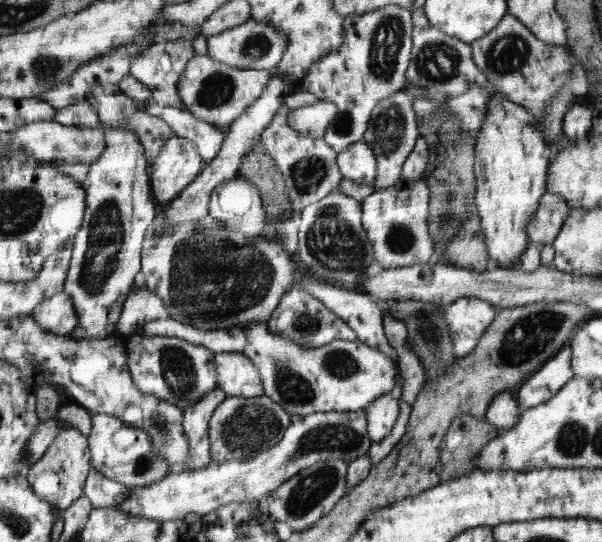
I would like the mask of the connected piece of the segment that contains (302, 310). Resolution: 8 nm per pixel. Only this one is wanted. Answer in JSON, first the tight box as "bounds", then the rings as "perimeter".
{"bounds":[267,283,356,349],"perimeter":[[[294,283],[282,297],[281,304],[267,321],[273,333],[284,334],[285,337],[297,340],[297,344],[308,349],[322,347],[334,340],[356,341],[356,332],[335,313],[328,310],[322,302],[312,298],[306,287],[309,284]]]}

